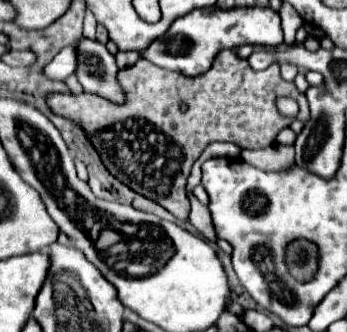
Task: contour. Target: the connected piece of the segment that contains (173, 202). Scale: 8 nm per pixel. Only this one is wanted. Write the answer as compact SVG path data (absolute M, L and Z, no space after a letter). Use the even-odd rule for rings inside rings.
M223 49L211 69L197 77L187 77L181 73L165 71L145 59L139 59L135 65L125 67L117 73L117 81L125 93L125 101L115 105L113 101L107 101L105 97L99 97L95 93L81 93L81 95L49 95L47 103L49 107L77 123L83 125L83 129L89 133L95 149L99 151L103 163L111 173L129 185L133 191L143 193L145 197L151 197L155 203L163 205L167 211L171 211L179 219L187 219L189 215L189 199L185 195L185 183L189 177L189 171L193 163L199 159L203 149L213 141L229 141L235 143L241 149L263 149L275 141L275 135L279 129L289 127L295 119L293 117L281 117L275 109L275 97L289 95L297 99L299 103L299 115L297 119L307 123L309 121L309 107L303 93L297 91L295 83L289 83L281 77L279 65L269 65L265 71L253 71L246 59L240 58L234 50ZM185 101L189 105L187 113L179 111L179 103Z

